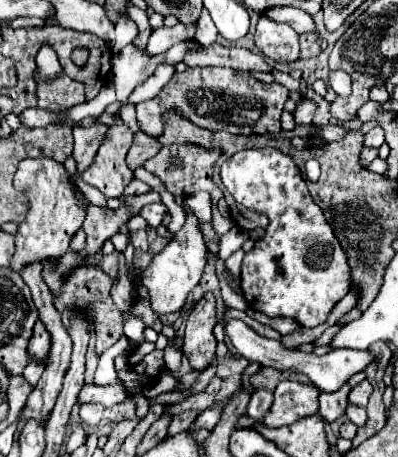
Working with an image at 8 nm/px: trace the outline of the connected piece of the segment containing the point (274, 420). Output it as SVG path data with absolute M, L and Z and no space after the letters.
M283 380L277 384L273 396L275 396L273 408L269 410L269 416L265 416L265 420L253 420L251 416L243 414L237 420L235 428L255 428L257 422L267 428L281 428L281 426L293 424L301 418L317 414L319 388L315 388L315 386L305 386L299 382Z

